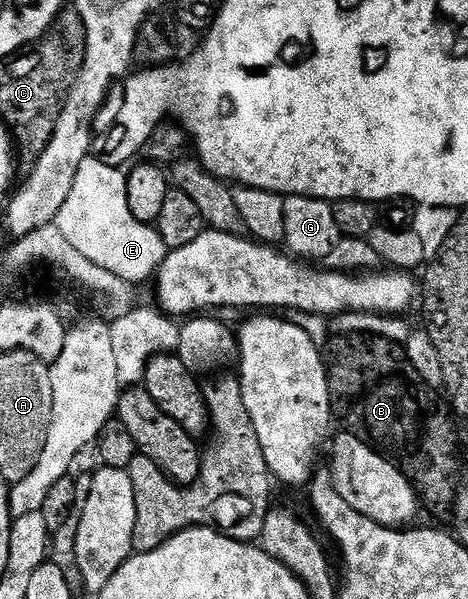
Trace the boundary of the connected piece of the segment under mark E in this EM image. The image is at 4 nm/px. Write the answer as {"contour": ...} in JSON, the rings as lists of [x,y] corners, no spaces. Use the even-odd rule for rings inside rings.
{"contour":[[[96,157],[83,160],[79,173],[75,173],[75,185],[71,185],[71,193],[67,201],[63,201],[63,209],[59,209],[55,222],[59,233],[63,233],[87,261],[95,261],[95,265],[101,265],[107,273],[115,273],[115,277],[123,277],[123,281],[140,285],[156,276],[167,248],[156,226],[139,222],[131,213],[126,176],[122,168],[103,165]]]}

